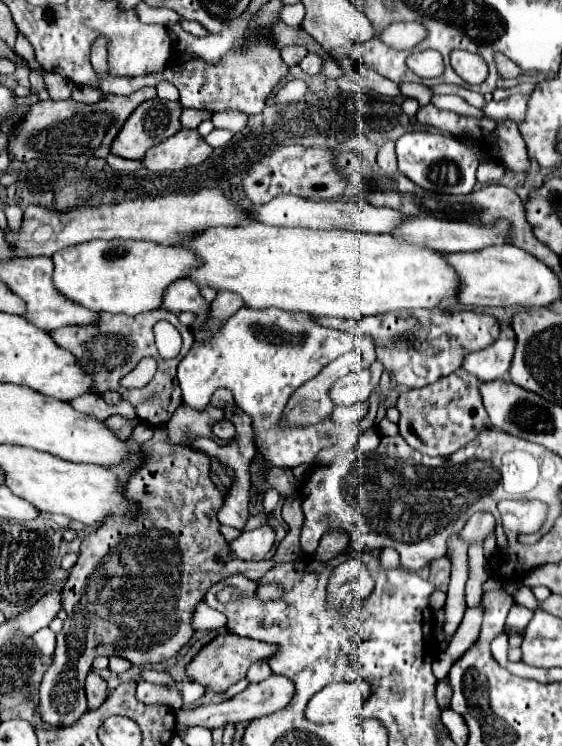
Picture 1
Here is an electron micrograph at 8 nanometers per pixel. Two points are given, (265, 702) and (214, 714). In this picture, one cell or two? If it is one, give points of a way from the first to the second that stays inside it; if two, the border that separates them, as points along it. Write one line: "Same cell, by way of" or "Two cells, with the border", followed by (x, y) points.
Same cell, by way of (242, 707)

